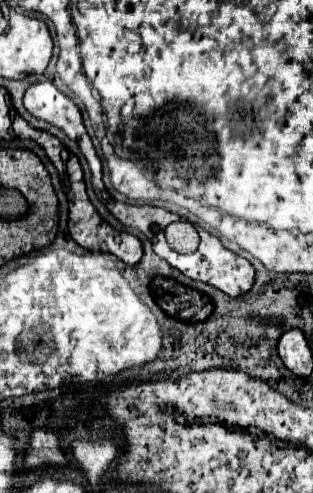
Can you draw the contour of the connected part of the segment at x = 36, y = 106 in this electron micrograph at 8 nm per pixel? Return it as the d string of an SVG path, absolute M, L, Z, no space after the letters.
M50 81L28 87L24 95L24 107L36 119L52 123L72 139L78 139L82 151L94 151L94 145L82 123L80 109L68 95L58 91Z

